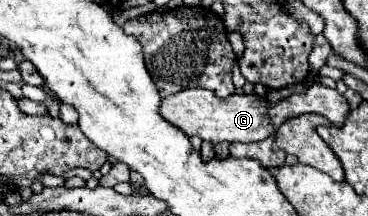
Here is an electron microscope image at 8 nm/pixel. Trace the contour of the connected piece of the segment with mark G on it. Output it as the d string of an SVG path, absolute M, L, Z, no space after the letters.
M186 89L176 95L164 97L160 105L160 115L168 119L172 125L184 131L186 137L200 137L202 141L210 141L212 145L218 143L252 143L262 141L270 135L274 135L274 129L266 117L268 103L264 97L258 95L246 95L246 93L232 93L230 99L220 99L210 91L204 89Z

